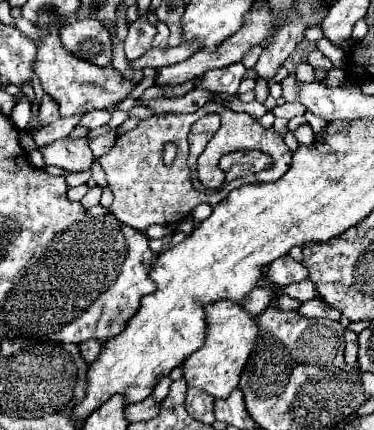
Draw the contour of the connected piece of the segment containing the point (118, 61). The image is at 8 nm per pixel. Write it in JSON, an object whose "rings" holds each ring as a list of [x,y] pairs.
{"rings":[[[115,45],[115,51],[113,51],[113,61],[111,61],[111,65],[117,69],[117,71],[125,71],[125,69],[129,69],[129,61],[127,61],[127,57],[125,57],[125,53],[121,51],[121,47],[123,45]]]}

